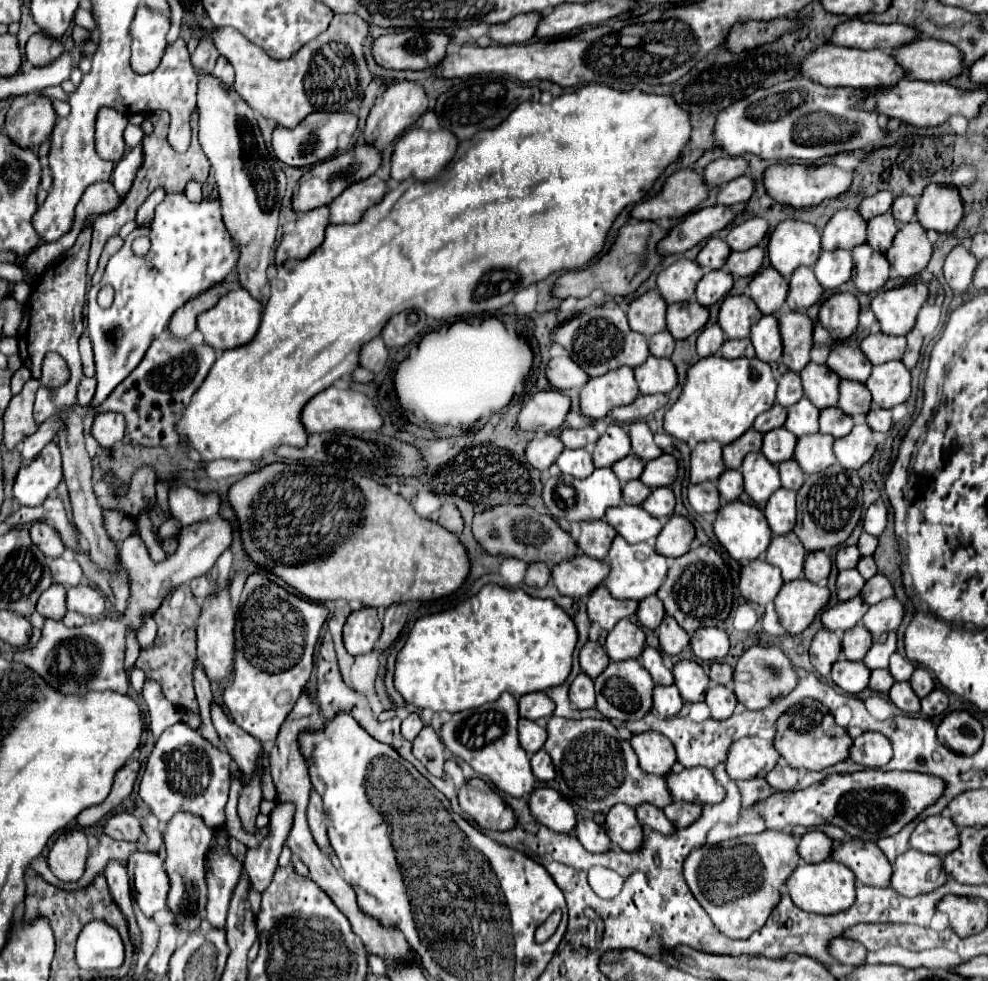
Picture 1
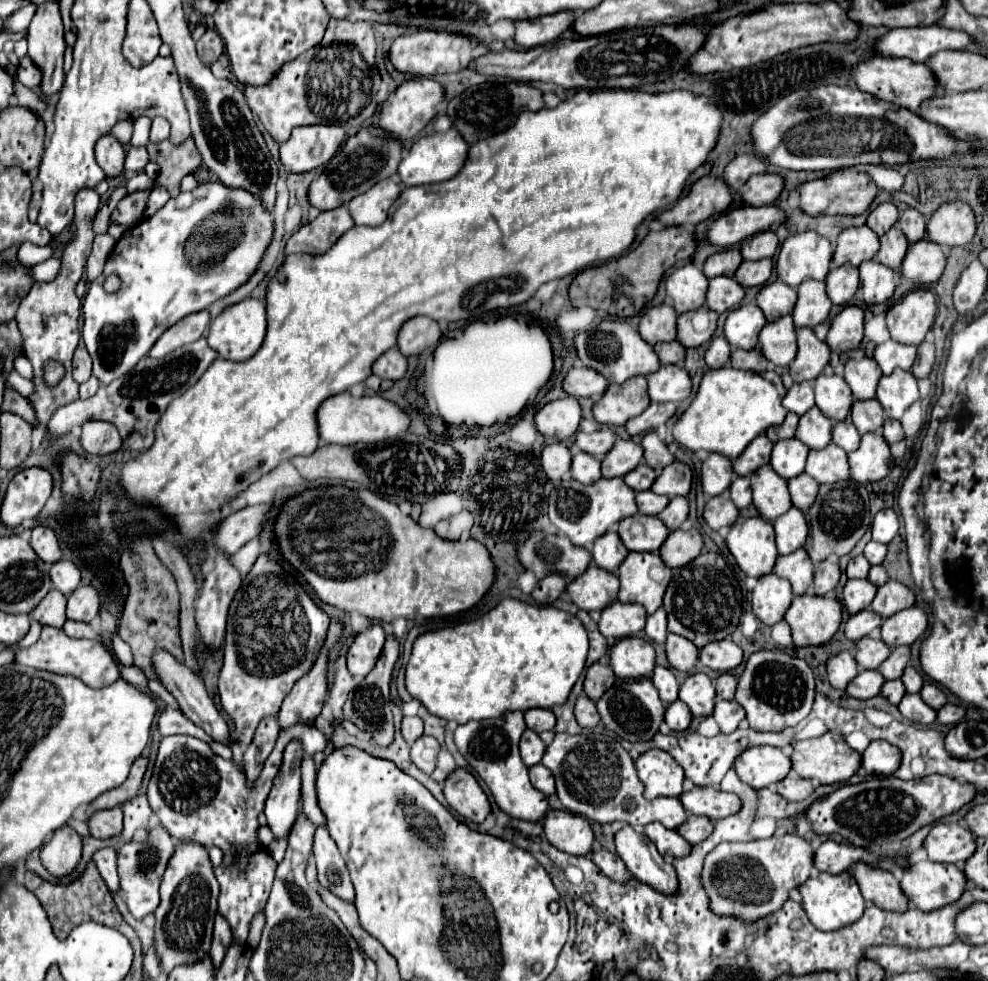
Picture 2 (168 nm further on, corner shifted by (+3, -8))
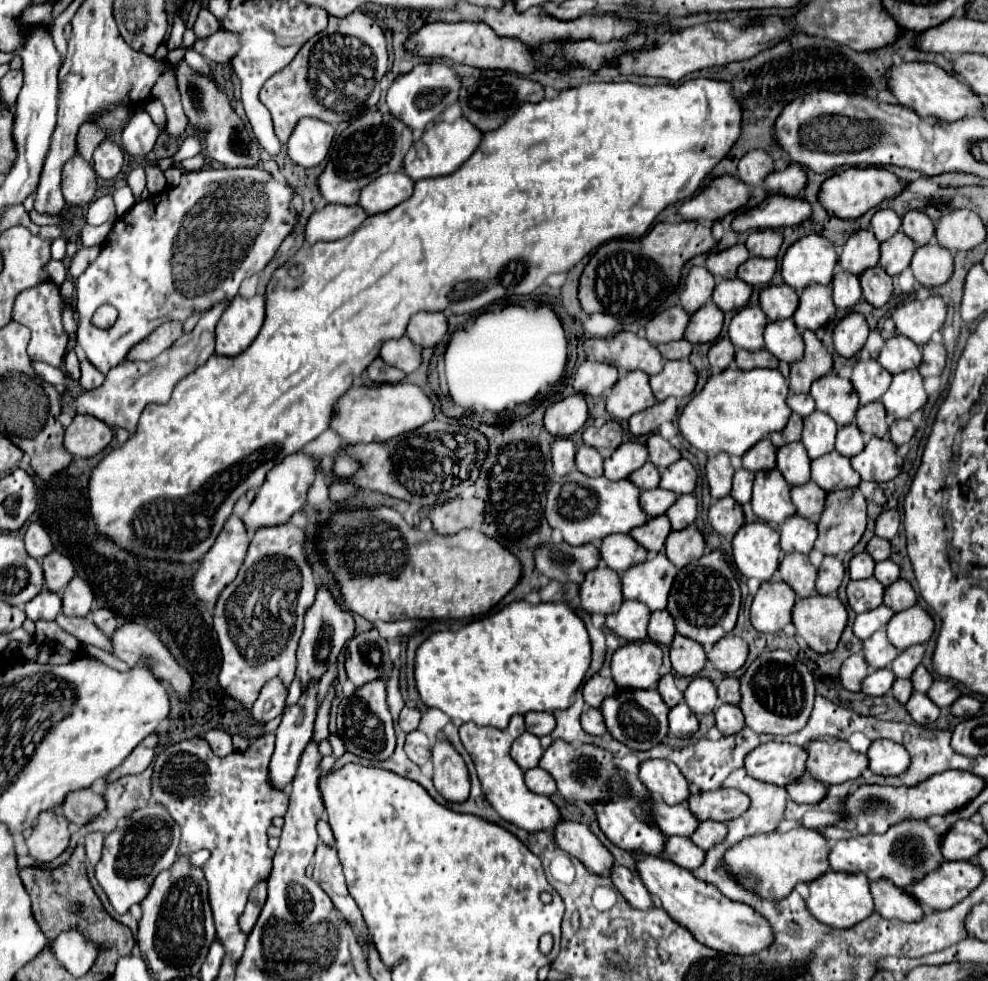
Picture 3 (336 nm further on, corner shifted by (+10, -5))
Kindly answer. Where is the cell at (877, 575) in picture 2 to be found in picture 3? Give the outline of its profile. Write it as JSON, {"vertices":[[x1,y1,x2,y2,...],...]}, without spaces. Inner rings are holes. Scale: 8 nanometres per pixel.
{"vertices":[[883,560,875,566,875,578,881,580,881,584,885,584,885,586,899,580,899,576,901,576,901,568,893,560]]}

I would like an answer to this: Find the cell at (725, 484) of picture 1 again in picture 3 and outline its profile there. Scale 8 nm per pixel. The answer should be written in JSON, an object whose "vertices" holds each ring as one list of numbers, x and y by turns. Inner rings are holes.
{"vertices":[[739,468,739,470,735,472,731,496,733,496,739,504,747,504,747,502,751,500,753,480,755,480,755,474,753,474,753,472,749,472,749,470,745,470,745,468]]}

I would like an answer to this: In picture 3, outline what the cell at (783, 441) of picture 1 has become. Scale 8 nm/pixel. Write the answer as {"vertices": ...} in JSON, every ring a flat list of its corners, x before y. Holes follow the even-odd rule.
{"vertices":[[801,442,785,444,777,452,777,468,791,486,801,486,811,480,811,458]]}

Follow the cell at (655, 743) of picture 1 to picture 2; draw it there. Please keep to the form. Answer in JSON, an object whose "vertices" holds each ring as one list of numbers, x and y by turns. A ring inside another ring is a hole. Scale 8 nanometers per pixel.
{"vertices":[[648,749,636,761,636,771,644,783,644,797,680,797,682,793,682,767,662,749]]}

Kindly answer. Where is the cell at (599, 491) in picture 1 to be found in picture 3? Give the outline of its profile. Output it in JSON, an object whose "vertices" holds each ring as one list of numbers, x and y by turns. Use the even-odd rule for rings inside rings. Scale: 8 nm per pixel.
{"vertices":[[573,470,567,476,559,478,557,484,553,484,547,496,545,516,549,526,561,530,563,540,571,546,589,544,593,540,601,542,611,534,629,534,633,528,649,522,649,516,639,506,639,494,641,490,627,478,611,482,605,476,591,478,581,474,579,470]]}

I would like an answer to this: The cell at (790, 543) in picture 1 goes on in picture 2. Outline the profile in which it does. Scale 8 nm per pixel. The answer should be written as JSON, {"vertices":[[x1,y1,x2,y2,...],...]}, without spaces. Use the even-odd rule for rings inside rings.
{"vertices":[[796,549,790,555,780,555,772,571,778,577,784,577,790,581,794,595,804,595,806,591,810,591,814,565,808,559,808,553,804,549]]}

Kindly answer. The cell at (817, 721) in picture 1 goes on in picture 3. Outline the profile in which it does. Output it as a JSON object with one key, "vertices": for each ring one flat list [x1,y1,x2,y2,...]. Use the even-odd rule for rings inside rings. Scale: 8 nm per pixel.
{"vertices":[[815,740,805,744,805,750,809,752,809,774,827,786,855,780,869,766,869,758,851,750,843,740,835,744]]}

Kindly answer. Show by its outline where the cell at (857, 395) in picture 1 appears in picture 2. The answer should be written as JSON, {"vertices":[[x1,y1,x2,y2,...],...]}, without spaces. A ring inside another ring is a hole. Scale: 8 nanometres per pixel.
{"vertices":[[866,399,866,401,854,401,850,419,856,425,858,433,864,435,868,431,880,431,884,423,884,413,882,407,876,399]]}

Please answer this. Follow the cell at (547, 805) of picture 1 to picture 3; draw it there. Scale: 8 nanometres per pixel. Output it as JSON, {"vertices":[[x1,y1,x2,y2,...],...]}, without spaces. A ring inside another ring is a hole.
{"vertices":[[559,822,555,828,555,840,561,850,577,858,589,872,597,876,611,872,611,852,597,840,597,836,585,824]]}

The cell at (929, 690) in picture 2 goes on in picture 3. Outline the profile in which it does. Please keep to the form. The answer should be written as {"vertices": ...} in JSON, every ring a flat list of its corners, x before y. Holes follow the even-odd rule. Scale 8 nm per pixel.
{"vertices":[[937,680,937,682,933,682,933,688,927,692,927,696,929,696,939,708,947,708,947,706,951,706,951,704,961,696,961,690,959,690,953,682]]}

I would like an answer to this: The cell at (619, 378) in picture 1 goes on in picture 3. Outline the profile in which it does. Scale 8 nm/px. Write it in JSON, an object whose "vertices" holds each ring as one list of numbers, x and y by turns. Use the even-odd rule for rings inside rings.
{"vertices":[[641,370,621,374,611,394,607,396,607,412,615,420,627,420,655,404,657,400,649,386,649,376]]}

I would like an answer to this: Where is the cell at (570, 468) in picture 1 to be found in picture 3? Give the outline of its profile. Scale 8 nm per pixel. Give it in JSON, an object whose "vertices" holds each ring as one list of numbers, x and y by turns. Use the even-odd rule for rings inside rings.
{"vertices":[[583,444,577,450,577,468,587,474,587,476,603,476,603,456,599,454,597,448]]}

